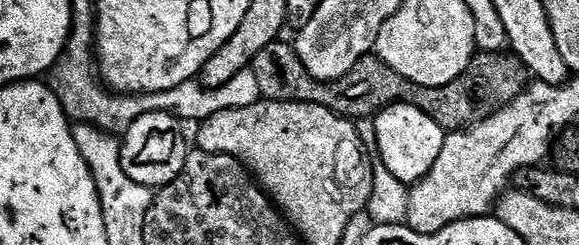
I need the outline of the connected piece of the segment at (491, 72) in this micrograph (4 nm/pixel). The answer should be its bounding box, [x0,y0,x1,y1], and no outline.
[249,42,529,133]

